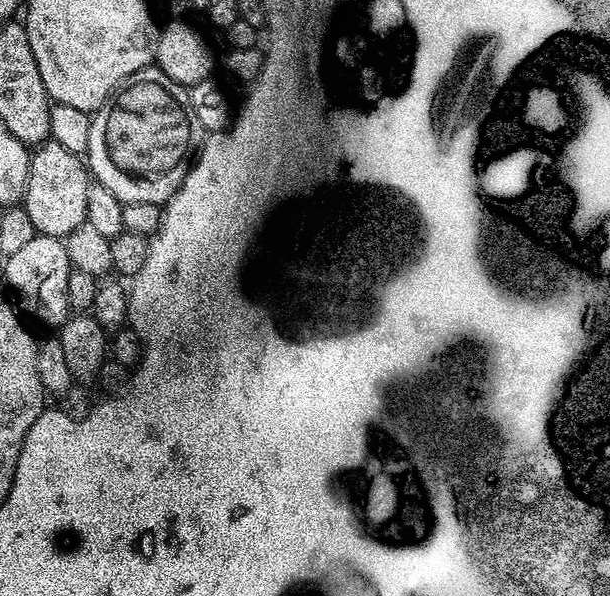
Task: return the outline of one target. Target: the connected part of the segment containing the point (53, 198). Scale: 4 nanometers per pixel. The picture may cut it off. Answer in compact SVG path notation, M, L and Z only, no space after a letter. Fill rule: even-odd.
M48 140L32 153L25 187L25 207L38 233L67 236L85 219L89 189L87 174L89 170L84 159L69 152L69 148L60 142Z

